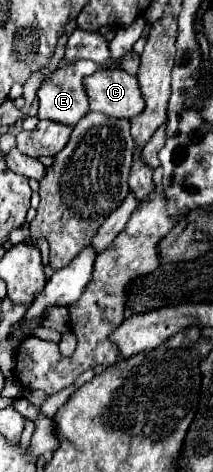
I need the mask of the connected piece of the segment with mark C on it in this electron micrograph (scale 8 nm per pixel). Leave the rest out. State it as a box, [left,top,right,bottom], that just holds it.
[83,70,145,118]

